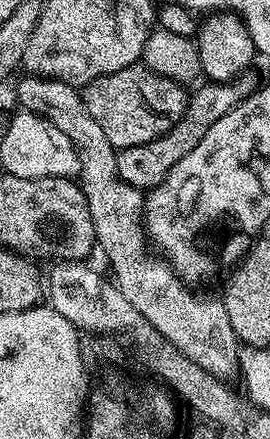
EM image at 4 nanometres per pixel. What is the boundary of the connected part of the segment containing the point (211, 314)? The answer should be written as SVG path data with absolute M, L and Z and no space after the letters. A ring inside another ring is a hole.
M30 73L24 76L19 83L18 106L36 111L57 125L57 129L61 129L61 133L73 141L75 152L79 154L81 166L78 178L93 217L95 242L98 250L107 254L107 263L112 271L110 274L117 289L185 357L222 381L228 378L227 375L234 376L239 365L241 344L235 336L233 325L229 325L229 313L225 313L222 298L206 299L198 295L195 289L179 278L162 254L149 246L143 225L144 192L120 179L115 160L116 148L111 146L109 137L105 137L101 125L89 117L82 94L72 84L59 79L45 79L42 75Z

